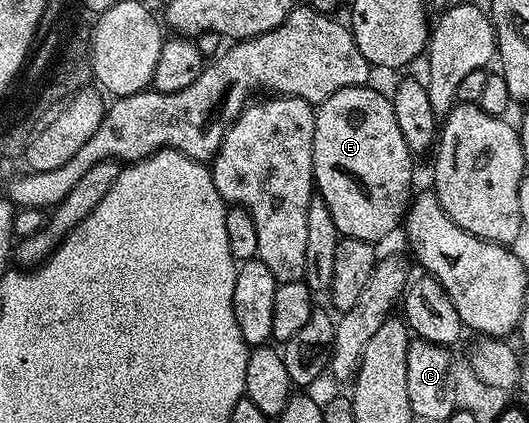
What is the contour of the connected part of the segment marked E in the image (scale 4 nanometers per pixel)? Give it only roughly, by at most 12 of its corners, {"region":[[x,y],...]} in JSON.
{"region":[[368,85],[315,106],[312,180],[341,237],[401,228],[414,155]]}

